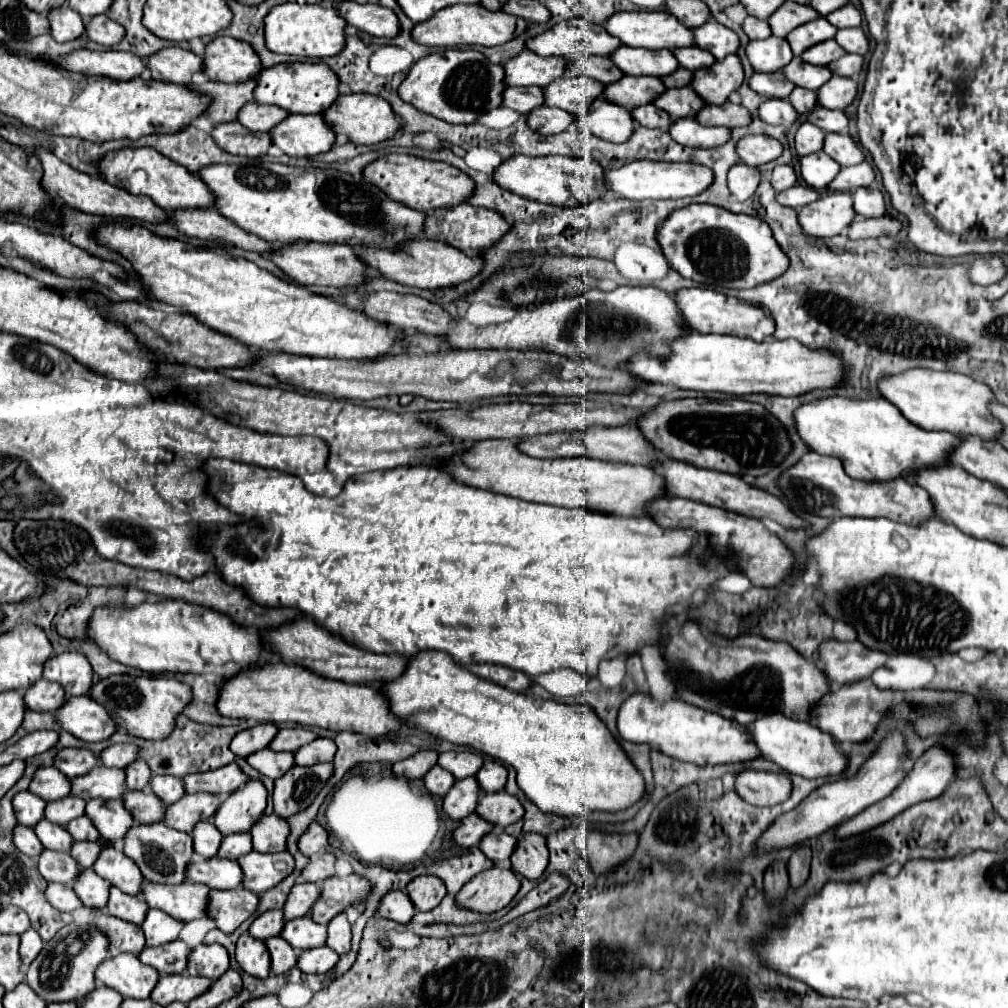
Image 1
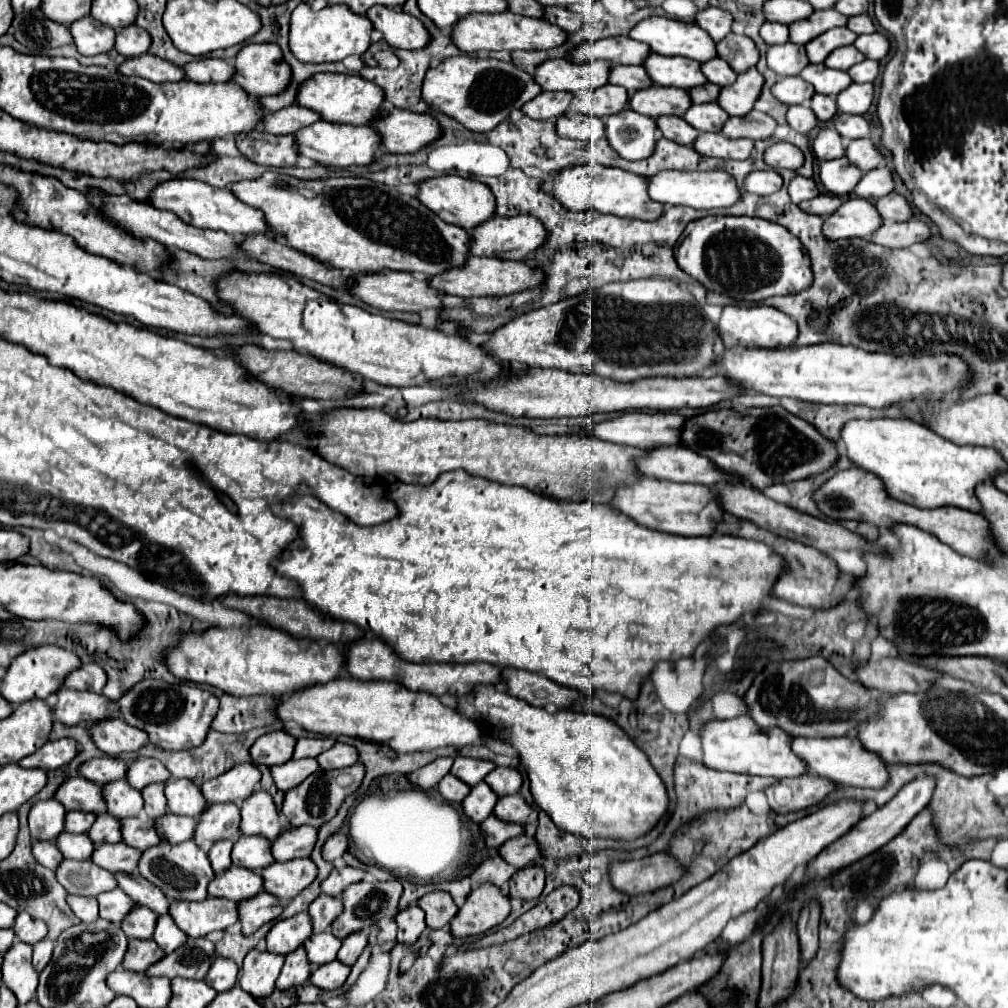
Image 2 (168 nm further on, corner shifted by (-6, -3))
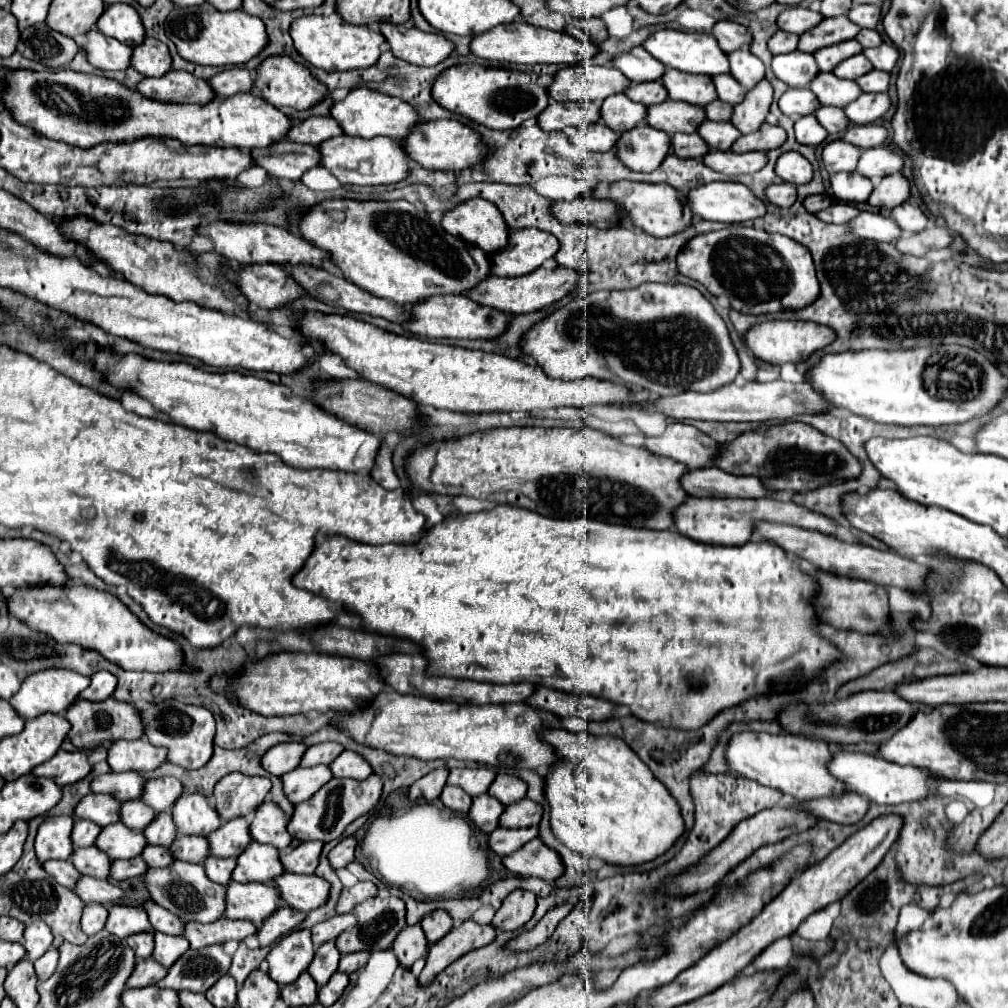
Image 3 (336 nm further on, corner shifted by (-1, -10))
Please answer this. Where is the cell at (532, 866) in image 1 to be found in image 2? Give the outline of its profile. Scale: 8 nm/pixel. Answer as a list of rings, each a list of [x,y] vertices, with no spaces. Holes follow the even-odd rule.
[[[540,862],[536,866],[530,868],[522,868],[520,872],[514,874],[514,878],[510,878],[510,892],[508,898],[514,900],[536,900],[544,890],[544,870],[540,866]]]

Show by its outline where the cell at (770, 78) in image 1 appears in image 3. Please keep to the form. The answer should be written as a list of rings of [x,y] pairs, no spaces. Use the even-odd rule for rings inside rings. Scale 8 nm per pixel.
[[[787,89],[781,97],[779,97],[779,109],[787,115],[787,117],[803,117],[803,115],[811,115],[813,109],[817,109],[819,101],[817,97],[809,91],[809,89]]]

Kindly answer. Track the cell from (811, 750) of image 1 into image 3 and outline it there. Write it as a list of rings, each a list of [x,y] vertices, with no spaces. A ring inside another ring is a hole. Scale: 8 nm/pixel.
[[[831,747],[831,761],[827,763],[829,773],[839,779],[849,791],[859,793],[871,803],[879,805],[899,805],[905,801],[917,801],[931,793],[927,779],[931,777],[929,771],[917,767],[901,767],[897,763],[889,763],[877,755],[857,753],[857,751],[843,751],[839,747]]]

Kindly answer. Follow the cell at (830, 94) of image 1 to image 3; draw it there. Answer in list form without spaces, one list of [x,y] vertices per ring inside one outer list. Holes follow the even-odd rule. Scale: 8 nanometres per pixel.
[[[861,93],[855,101],[843,107],[847,119],[855,125],[867,125],[883,117],[891,101],[887,93]]]

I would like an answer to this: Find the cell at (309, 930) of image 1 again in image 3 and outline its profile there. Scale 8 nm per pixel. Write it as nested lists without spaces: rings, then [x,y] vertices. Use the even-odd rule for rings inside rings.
[[[327,941],[325,945],[321,945],[315,951],[313,961],[309,963],[309,973],[315,979],[315,983],[321,987],[325,985],[325,981],[329,981],[329,977],[333,975],[333,971],[337,971],[337,961],[339,961],[339,953],[335,949],[333,941]]]

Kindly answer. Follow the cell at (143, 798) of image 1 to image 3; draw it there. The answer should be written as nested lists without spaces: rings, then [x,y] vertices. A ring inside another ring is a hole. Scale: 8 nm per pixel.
[[[177,835],[169,851],[173,853],[175,859],[193,861],[193,863],[201,863],[209,855],[207,841],[201,835]]]

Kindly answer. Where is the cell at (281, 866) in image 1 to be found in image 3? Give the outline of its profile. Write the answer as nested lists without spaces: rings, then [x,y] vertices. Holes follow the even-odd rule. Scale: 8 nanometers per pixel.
[[[283,873],[281,877],[275,877],[273,883],[277,885],[281,901],[303,913],[323,905],[329,895],[329,883],[317,875]]]

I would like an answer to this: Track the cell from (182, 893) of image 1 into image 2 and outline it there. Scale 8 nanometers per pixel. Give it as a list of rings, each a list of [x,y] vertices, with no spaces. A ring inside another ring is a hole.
[[[208,896],[202,902],[172,902],[170,916],[190,938],[202,938],[212,930],[226,930],[238,922],[238,908],[226,898]]]

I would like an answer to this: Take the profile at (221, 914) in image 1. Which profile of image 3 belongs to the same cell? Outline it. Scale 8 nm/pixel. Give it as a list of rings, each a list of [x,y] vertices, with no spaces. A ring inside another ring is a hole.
[[[281,905],[271,917],[267,917],[259,927],[257,927],[257,939],[259,945],[271,945],[273,941],[277,941],[279,937],[287,935],[289,931],[295,929],[295,925],[299,925],[305,919],[305,913],[291,909],[287,905]]]

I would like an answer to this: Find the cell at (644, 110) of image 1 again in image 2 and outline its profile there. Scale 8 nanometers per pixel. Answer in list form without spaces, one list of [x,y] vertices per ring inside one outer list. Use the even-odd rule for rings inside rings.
[[[660,116],[656,122],[660,132],[678,144],[694,144],[694,138],[698,138],[700,134],[690,124],[686,124],[684,118],[678,118],[678,116]]]

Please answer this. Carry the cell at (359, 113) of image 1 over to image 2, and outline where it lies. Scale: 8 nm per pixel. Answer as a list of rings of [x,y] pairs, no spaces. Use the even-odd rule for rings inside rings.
[[[398,108],[380,116],[372,128],[382,134],[384,148],[392,154],[416,154],[442,136],[442,128],[434,116]]]

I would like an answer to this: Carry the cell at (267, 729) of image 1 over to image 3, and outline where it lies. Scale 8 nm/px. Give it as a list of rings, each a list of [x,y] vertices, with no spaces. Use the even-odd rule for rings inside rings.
[[[277,743],[265,751],[265,755],[261,757],[261,765],[271,775],[281,777],[283,773],[287,773],[299,765],[305,749],[307,749],[307,745],[303,745],[303,743]]]

